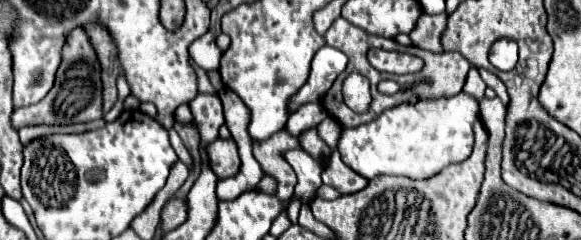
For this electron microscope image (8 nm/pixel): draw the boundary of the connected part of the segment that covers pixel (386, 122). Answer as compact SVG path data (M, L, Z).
M465 92L453 98L419 100L401 104L383 112L369 124L357 128L341 126L339 154L341 160L359 176L371 180L379 174L407 176L413 180L429 178L453 162L465 160L473 150L473 122L479 120L477 102Z

